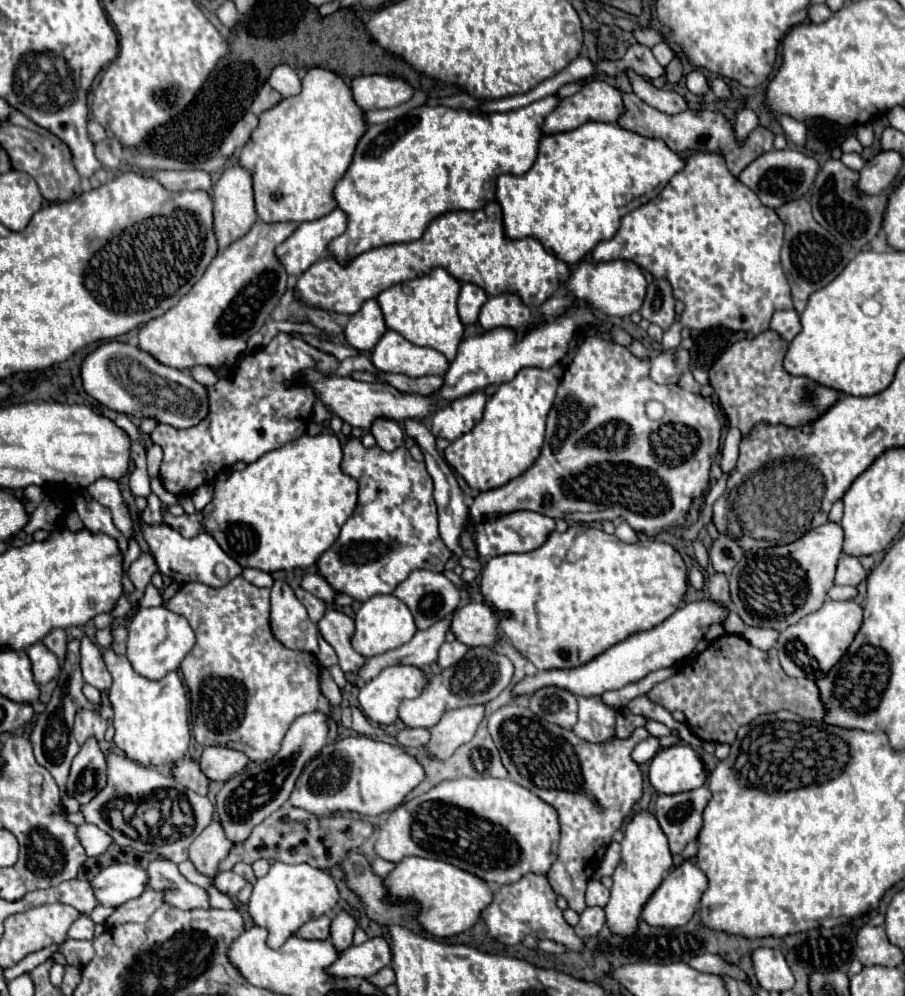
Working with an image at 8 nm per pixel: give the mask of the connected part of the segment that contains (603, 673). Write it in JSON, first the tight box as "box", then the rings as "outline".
{"box":[513,598,729,696],"outline":[[[711,598],[683,604],[675,614],[671,614],[659,626],[639,632],[639,634],[633,634],[631,638],[611,646],[611,650],[605,650],[599,658],[595,658],[595,662],[587,662],[587,666],[579,666],[579,670],[539,672],[537,676],[531,676],[531,678],[525,678],[523,682],[519,682],[513,688],[513,694],[531,694],[543,686],[559,686],[559,688],[573,692],[575,696],[601,696],[607,690],[619,690],[625,684],[641,680],[643,676],[647,676],[653,670],[669,668],[669,666],[685,660],[687,656],[691,656],[691,652],[703,640],[709,626],[721,624],[727,618],[727,614],[729,614],[727,606],[723,606],[721,602],[715,602]]]}

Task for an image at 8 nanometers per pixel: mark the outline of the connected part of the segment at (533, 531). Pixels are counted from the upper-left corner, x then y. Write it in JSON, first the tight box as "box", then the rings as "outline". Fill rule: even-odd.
{"box":[473,510,555,558],"outline":[[[517,510],[517,512],[509,512],[509,514],[475,524],[473,540],[475,540],[477,552],[481,558],[493,558],[493,556],[509,554],[509,552],[535,550],[535,546],[541,546],[543,538],[547,538],[551,530],[555,530],[553,518],[539,514],[539,512],[531,512],[531,510]]]}

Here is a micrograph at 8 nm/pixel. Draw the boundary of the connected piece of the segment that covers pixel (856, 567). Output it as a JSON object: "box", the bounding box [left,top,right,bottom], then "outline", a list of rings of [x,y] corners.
{"box":[835,554,867,586],"outline":[[[843,554],[839,558],[837,564],[837,576],[835,576],[835,584],[849,584],[849,586],[857,586],[859,582],[863,582],[867,578],[865,568],[861,566],[857,556],[851,554]]]}

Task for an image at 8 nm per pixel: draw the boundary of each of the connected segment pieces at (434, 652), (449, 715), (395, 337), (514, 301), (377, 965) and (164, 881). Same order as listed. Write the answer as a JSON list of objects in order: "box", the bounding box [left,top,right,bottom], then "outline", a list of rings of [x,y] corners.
[{"box":[357,616,451,686],"outline":[[[445,616],[443,620],[435,622],[431,628],[419,630],[401,648],[395,648],[395,650],[389,650],[385,654],[367,658],[363,670],[359,670],[357,686],[363,686],[367,680],[375,678],[375,674],[379,674],[379,670],[383,670],[383,666],[403,664],[403,662],[413,664],[413,666],[429,666],[429,664],[437,662],[439,648],[443,646],[449,630],[451,630],[451,616]]]},{"box":[427,704,485,760],"outline":[[[481,704],[447,710],[439,720],[439,724],[435,724],[429,730],[431,732],[431,740],[427,744],[429,754],[441,760],[449,758],[459,746],[471,742],[483,716],[485,716],[485,708]]]},{"box":[371,330,449,378],"outline":[[[387,330],[379,338],[373,348],[371,360],[381,372],[405,374],[411,378],[443,376],[449,366],[447,358],[441,352],[433,348],[415,346],[395,330]]]},{"box":[479,294,533,330],"outline":[[[499,294],[491,296],[481,312],[479,312],[479,324],[485,330],[499,328],[499,326],[509,326],[509,328],[521,328],[533,320],[531,308],[521,302],[519,296],[515,294]]]},{"box":[327,936,391,978],"outline":[[[383,936],[371,938],[361,946],[351,946],[343,950],[337,962],[327,970],[335,978],[371,978],[375,972],[391,964],[391,948]]]},{"box":[147,858,211,910],"outline":[[[155,858],[147,866],[149,872],[149,888],[153,890],[165,890],[165,902],[171,906],[177,906],[179,910],[195,910],[195,908],[211,908],[209,894],[187,882],[177,866],[165,858]]]}]

